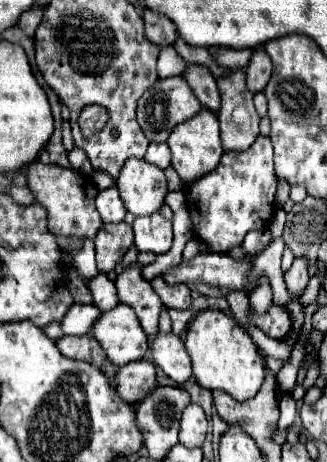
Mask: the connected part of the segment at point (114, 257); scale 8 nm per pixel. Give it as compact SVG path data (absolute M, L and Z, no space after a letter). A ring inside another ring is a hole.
M125 221L118 224L104 224L94 238L96 262L100 272L110 272L124 258L124 254L134 246L132 226Z

